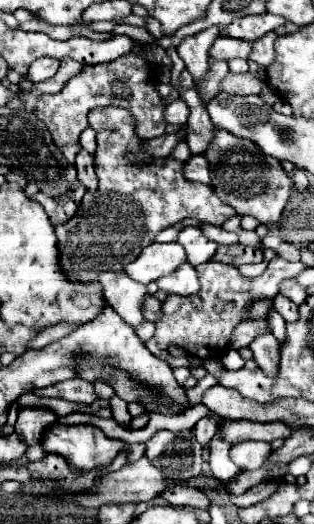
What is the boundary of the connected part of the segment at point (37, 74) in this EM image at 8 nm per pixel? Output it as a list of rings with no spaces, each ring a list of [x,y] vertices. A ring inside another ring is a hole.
[[[41,57],[36,59],[28,70],[27,77],[38,83],[52,78],[60,66],[60,61],[52,57]]]

